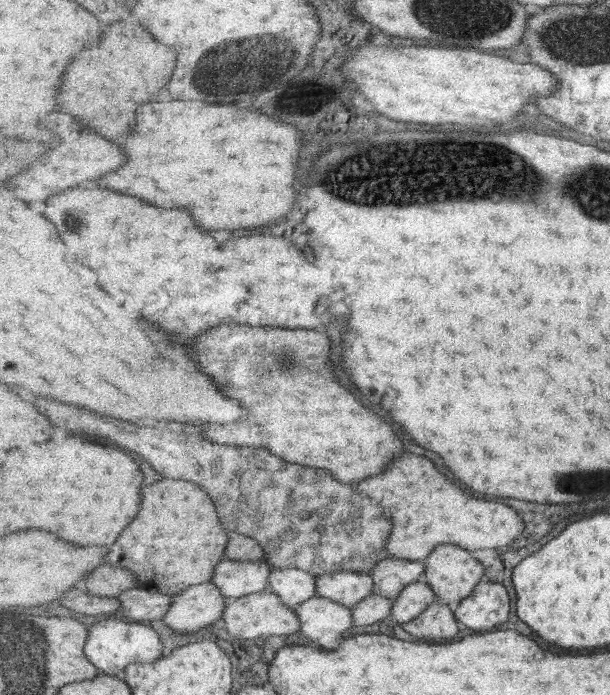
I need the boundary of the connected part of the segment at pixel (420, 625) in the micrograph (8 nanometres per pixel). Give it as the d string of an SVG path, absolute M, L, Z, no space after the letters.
M435 602L411 622L402 623L403 629L421 641L425 638L451 639L459 634L455 612L441 602Z

